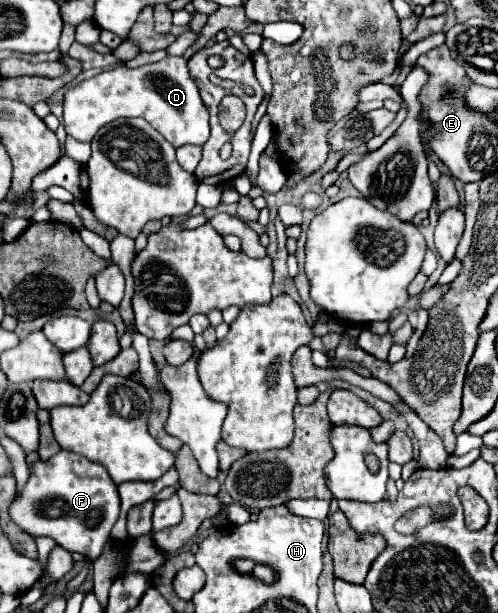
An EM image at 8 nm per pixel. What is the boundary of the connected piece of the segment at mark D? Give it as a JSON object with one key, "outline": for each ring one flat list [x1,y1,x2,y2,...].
{"outline":[[165,57,159,63,137,69,117,65,103,71,101,75,71,87,65,95,63,109,67,135,77,141,91,141,103,125,121,117,143,117,175,149,187,143,203,145,209,139,209,113,183,57]]}

